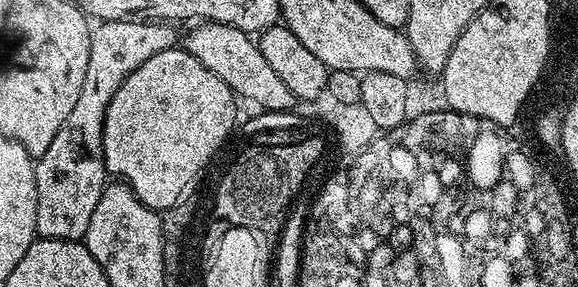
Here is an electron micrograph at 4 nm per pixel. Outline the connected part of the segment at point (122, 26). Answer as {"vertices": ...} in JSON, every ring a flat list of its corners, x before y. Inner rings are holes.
{"vertices":[[125,20,102,22,92,31,90,60,86,64,86,80,82,80,82,92,66,116,62,128,54,136,50,148,35,159,37,182,36,232,41,238,78,242,90,228,90,216,102,196,106,185,104,168,104,113,118,88,150,56,166,52,177,45,175,25,163,20]]}

